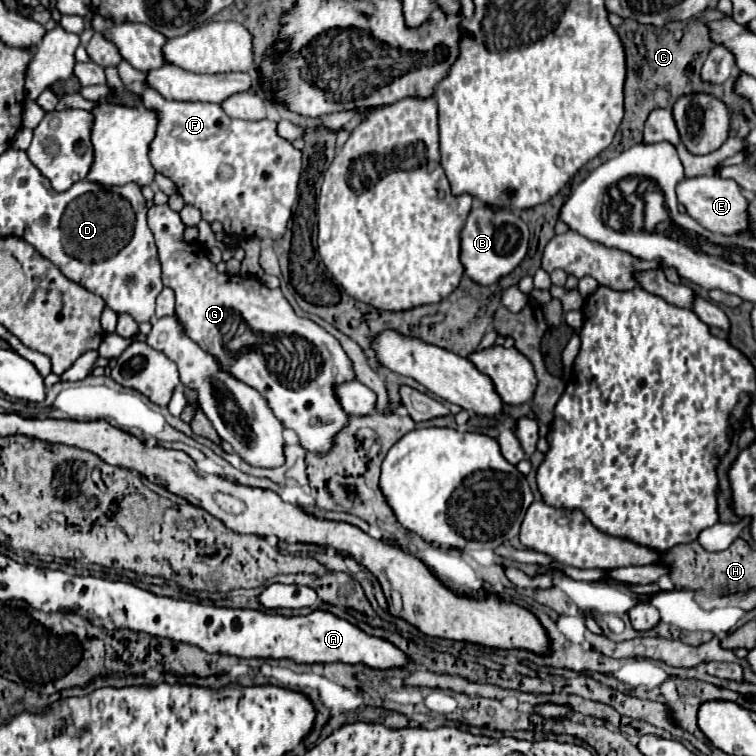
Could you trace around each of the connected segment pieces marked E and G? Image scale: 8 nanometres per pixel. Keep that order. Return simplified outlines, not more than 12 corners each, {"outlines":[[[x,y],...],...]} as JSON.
{"outlines":[[[683,179],[679,203],[705,229],[753,235],[749,199],[733,179]],[[169,205],[149,209],[187,335],[329,451],[355,377],[281,289],[219,273]]]}

